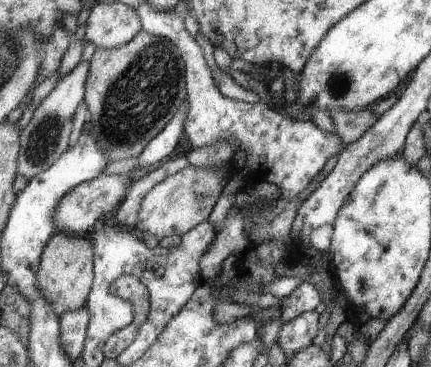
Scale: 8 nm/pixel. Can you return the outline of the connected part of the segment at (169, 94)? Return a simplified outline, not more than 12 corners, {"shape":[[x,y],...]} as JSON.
{"shape":[[140,31],[95,49],[84,103],[108,161],[186,101],[185,61]]}

